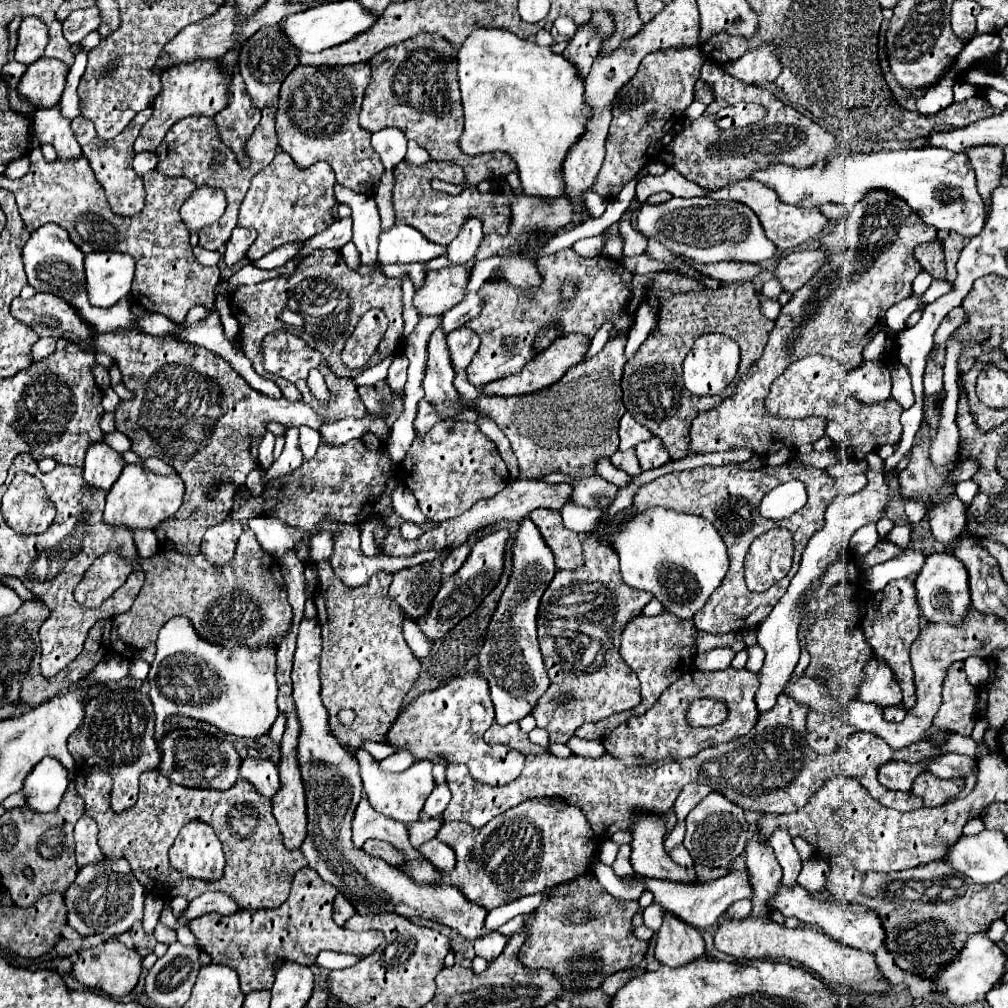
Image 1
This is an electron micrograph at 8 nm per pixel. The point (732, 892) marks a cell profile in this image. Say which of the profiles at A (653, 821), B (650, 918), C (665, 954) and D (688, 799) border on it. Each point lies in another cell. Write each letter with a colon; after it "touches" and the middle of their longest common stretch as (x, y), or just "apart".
A: touches (672, 881)
B: touches (660, 906)
C: touches (683, 921)
D: apart

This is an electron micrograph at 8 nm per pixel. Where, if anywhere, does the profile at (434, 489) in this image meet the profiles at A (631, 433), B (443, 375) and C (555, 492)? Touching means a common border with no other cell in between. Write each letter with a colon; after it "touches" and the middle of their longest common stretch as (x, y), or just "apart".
A: apart
B: touches (448, 419)
C: touches (473, 505)

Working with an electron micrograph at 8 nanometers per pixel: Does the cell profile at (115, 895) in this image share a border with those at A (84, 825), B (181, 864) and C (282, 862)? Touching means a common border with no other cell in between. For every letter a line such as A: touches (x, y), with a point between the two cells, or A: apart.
A: touches (92, 863)
B: apart
C: touches (131, 870)

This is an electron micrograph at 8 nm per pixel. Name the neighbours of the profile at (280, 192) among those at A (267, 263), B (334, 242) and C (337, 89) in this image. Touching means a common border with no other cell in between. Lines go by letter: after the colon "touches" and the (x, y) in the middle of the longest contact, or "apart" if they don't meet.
A: touches (277, 247)
B: touches (321, 231)
C: touches (311, 165)

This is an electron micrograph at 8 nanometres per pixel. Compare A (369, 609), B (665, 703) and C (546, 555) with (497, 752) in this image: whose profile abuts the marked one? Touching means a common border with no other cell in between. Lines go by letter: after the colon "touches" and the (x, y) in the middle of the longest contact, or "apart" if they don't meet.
A: touches (392, 724)
B: apart
C: touches (489, 692)

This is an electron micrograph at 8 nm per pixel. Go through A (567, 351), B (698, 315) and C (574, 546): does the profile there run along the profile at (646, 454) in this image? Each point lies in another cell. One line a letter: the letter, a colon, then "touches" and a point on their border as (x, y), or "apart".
A: apart
B: touches (664, 446)
C: apart

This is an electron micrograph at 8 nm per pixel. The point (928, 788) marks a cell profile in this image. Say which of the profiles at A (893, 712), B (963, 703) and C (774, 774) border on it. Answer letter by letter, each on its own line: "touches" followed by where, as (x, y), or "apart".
A: apart
B: apart
C: touches (919, 797)

